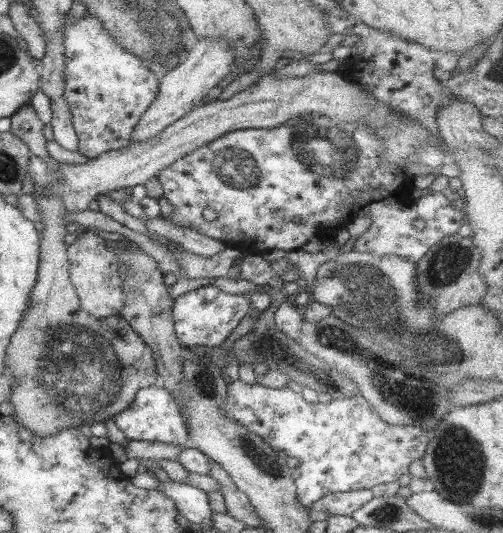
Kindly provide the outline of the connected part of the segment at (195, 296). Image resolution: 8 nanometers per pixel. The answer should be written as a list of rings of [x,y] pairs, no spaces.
[[[206,285],[174,300],[172,310],[174,332],[182,347],[220,346],[240,325],[240,321],[253,310],[251,300],[245,295],[226,293],[217,286]]]

